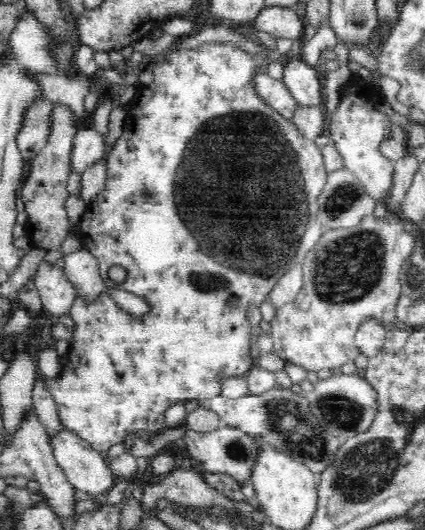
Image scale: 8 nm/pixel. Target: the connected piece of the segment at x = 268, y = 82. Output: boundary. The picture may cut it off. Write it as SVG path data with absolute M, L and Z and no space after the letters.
M259 72L255 78L255 89L267 106L274 108L280 116L292 120L299 104L289 92L283 80L271 77L267 72Z

